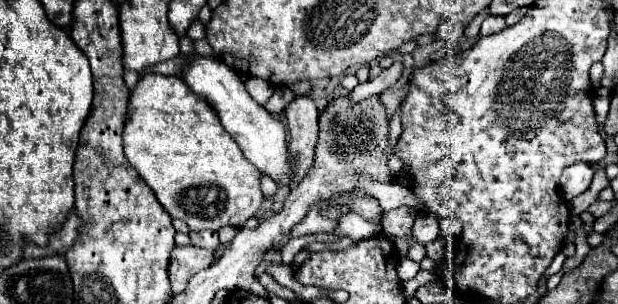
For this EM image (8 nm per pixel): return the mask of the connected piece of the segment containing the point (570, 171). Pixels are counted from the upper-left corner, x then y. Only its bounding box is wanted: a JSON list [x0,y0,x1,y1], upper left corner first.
[560,164,594,200]

